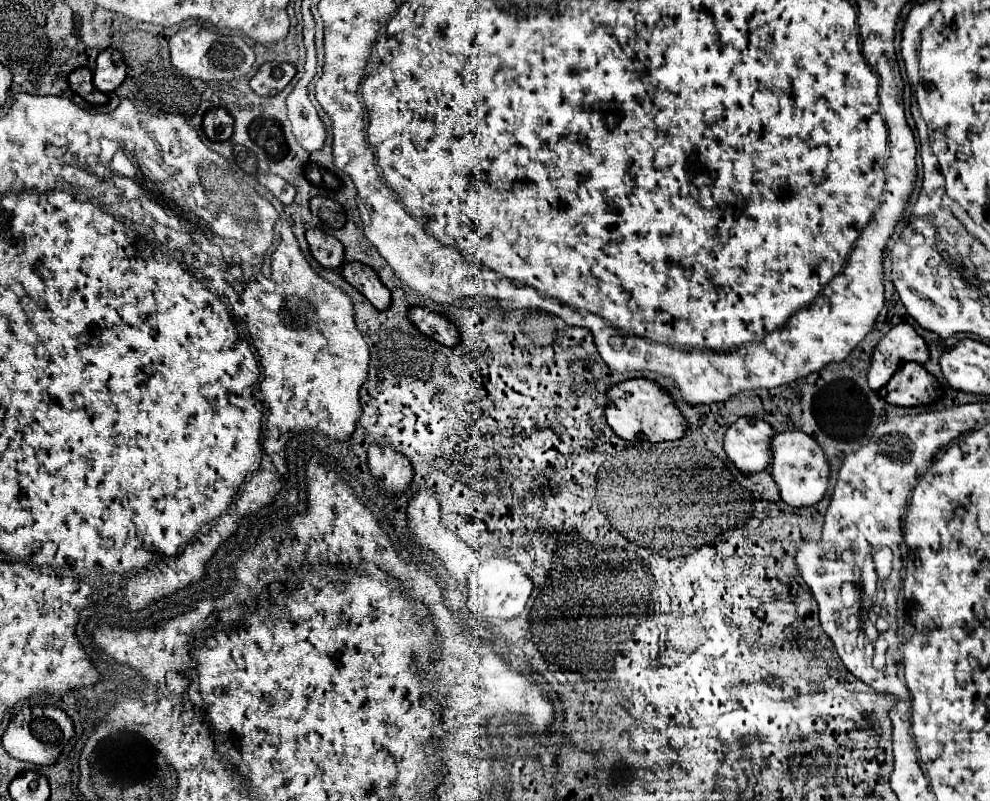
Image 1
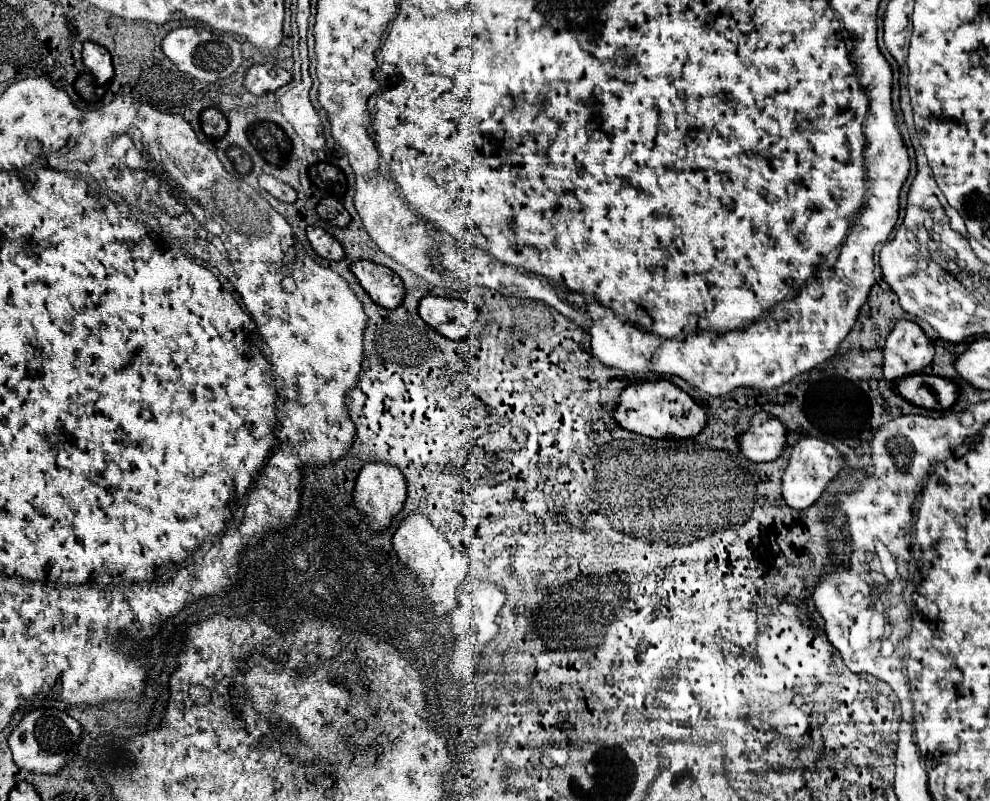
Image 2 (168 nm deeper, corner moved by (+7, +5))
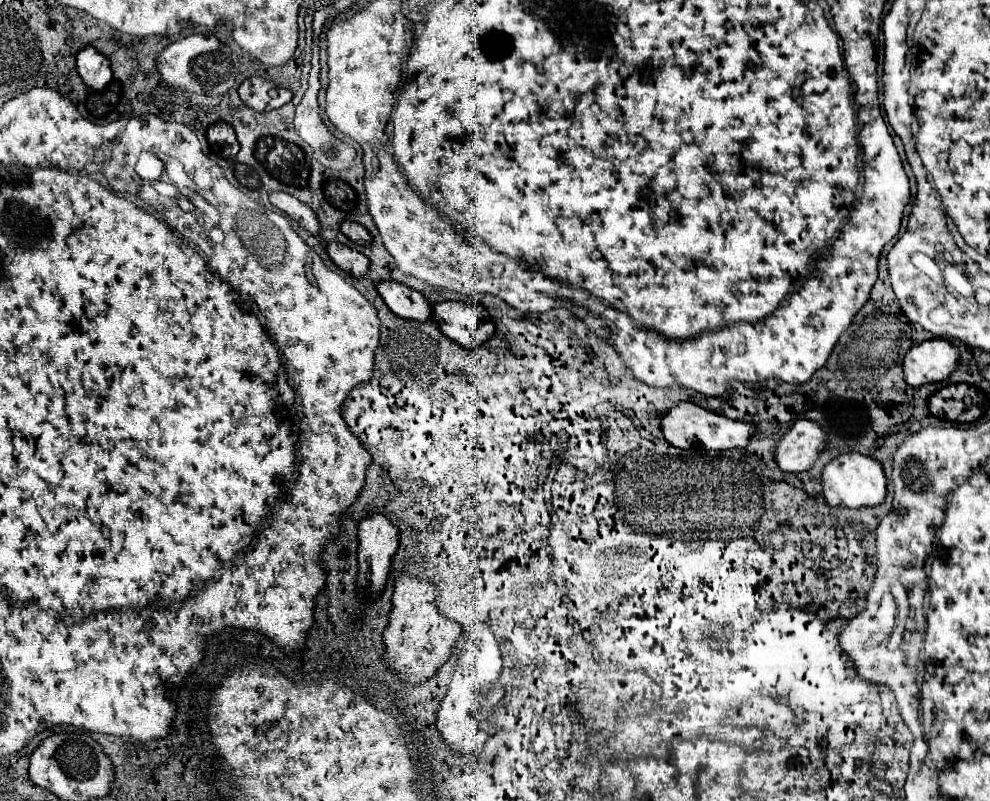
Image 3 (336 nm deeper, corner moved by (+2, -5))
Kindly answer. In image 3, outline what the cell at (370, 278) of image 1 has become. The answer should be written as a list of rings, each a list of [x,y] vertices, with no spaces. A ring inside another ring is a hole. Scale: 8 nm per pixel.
[[[393,280],[379,282],[377,290],[383,296],[385,304],[393,310],[393,314],[407,320],[419,320],[419,322],[431,318],[431,304],[421,292],[415,292],[405,284],[397,284]]]

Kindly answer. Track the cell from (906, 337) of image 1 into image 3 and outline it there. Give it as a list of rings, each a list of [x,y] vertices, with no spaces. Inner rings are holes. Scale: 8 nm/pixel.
[[[927,340],[913,346],[903,362],[905,378],[911,386],[947,380],[959,366],[959,348],[947,340]]]

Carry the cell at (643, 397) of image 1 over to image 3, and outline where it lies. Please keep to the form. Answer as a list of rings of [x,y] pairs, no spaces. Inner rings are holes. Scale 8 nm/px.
[[[681,402],[675,408],[669,410],[661,418],[663,434],[669,444],[677,448],[691,448],[691,446],[703,446],[707,450],[733,450],[733,448],[745,448],[749,440],[755,436],[757,424],[755,422],[741,422],[741,420],[729,420],[721,414],[715,414],[711,410],[705,410],[693,402]]]

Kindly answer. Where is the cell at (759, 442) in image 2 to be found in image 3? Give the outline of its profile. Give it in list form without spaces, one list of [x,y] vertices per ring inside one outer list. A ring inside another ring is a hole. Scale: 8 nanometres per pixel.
[[[799,420],[781,438],[775,460],[785,472],[805,472],[813,468],[817,456],[829,446],[827,432],[811,420]]]

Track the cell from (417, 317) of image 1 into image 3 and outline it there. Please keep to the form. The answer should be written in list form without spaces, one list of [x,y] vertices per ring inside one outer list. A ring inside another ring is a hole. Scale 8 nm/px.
[[[439,302],[433,306],[433,322],[453,342],[473,350],[495,334],[485,308],[469,302]]]

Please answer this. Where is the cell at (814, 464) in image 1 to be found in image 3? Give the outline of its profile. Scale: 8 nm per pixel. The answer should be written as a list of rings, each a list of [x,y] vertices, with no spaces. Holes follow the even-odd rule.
[[[859,452],[841,454],[823,468],[823,496],[829,506],[847,506],[847,508],[873,508],[885,502],[887,480],[883,464],[871,456]]]

